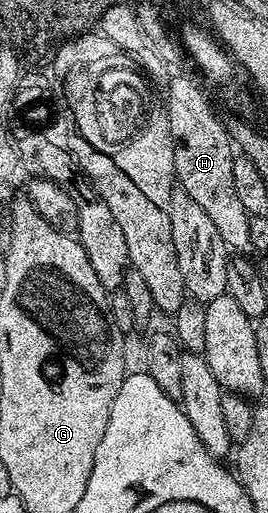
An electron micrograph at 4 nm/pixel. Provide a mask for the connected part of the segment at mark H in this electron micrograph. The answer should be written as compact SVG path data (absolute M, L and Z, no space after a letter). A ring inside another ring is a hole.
M185 76L175 78L169 84L167 118L170 121L168 133L175 138L174 168L178 187L208 213L230 251L248 253L251 250L251 216L238 199L233 184L235 146L226 123L219 120L202 90Z

